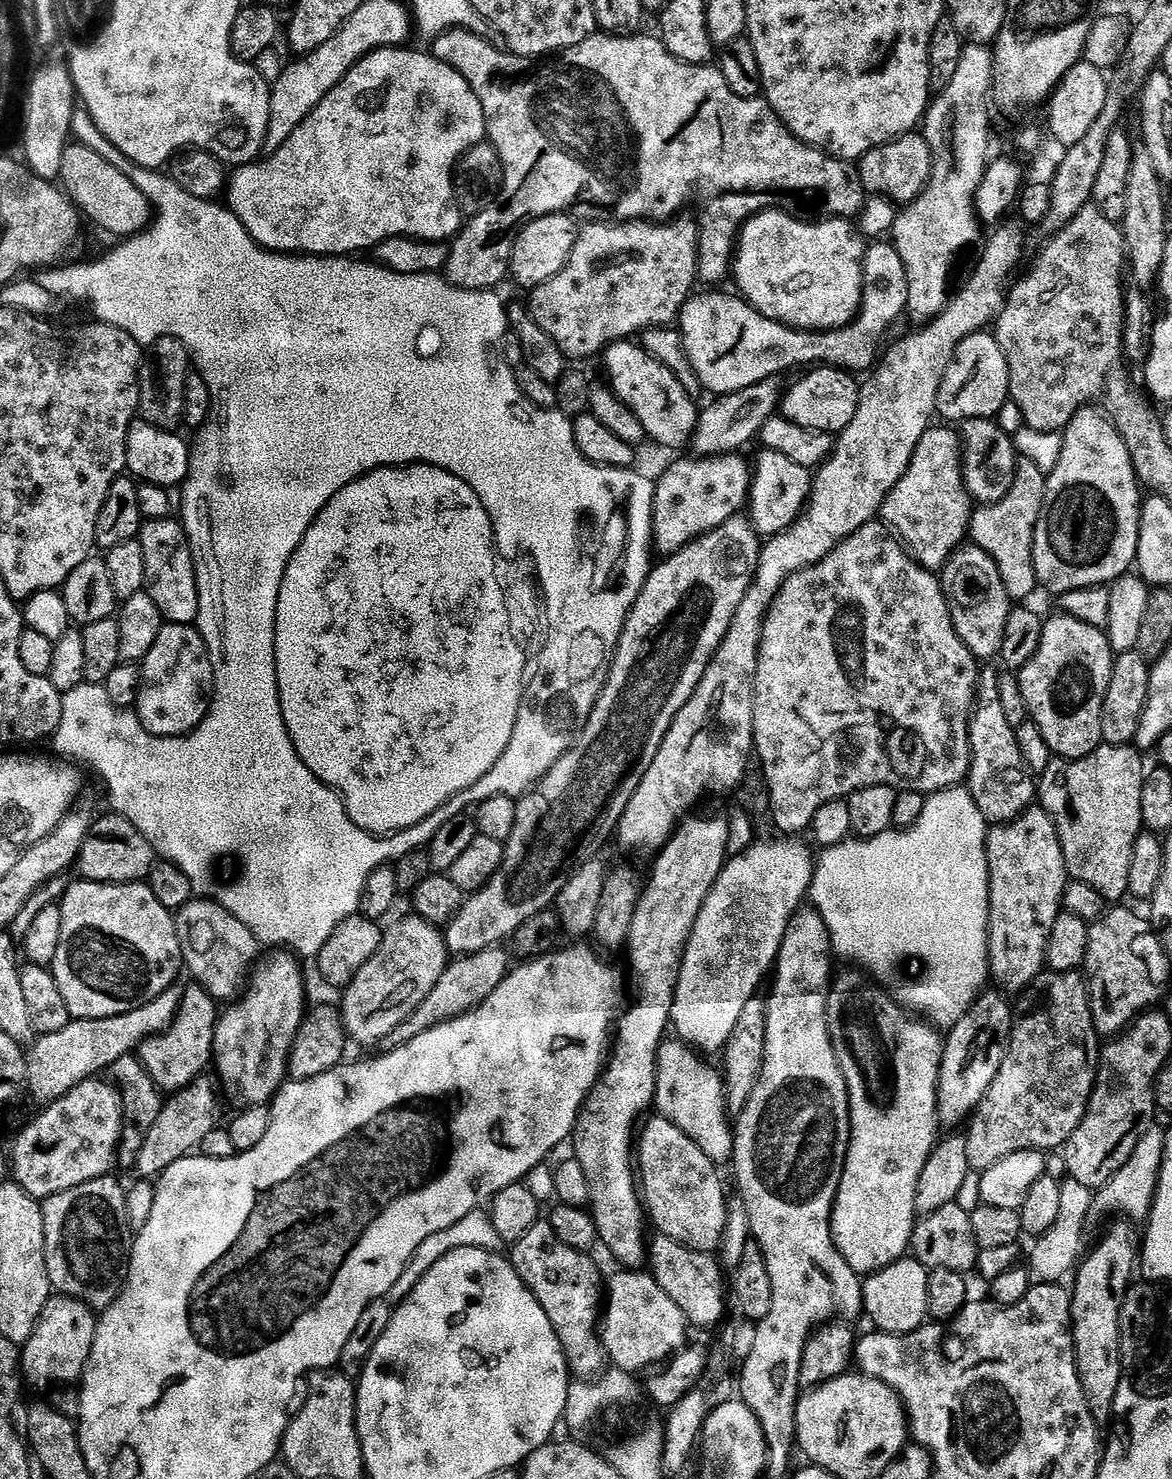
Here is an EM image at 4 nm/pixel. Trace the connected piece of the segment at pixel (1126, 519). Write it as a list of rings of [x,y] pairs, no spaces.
[[[1099,407],[1077,408],[1063,429],[1062,439],[1064,445],[1058,462],[1044,481],[1044,501],[1032,547],[1037,581],[1055,594],[1111,585],[1112,581],[1125,575],[1135,565],[1142,503],[1142,488],[1132,469],[1130,450],[1120,437],[1119,430]]]

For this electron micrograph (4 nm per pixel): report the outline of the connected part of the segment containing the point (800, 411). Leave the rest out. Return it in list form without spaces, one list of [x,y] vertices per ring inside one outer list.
[[[816,366],[800,375],[804,374],[785,390],[778,408],[779,415],[798,426],[806,426],[806,430],[829,434],[843,432],[854,418],[860,401],[861,385],[857,377],[843,368],[831,366]]]

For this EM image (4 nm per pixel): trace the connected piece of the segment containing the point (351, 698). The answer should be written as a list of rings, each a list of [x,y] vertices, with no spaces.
[[[427,466],[382,468],[369,472],[361,480],[350,482],[350,486],[346,486],[342,490],[338,490],[338,494],[334,494],[334,498],[318,514],[318,518],[312,523],[310,530],[306,530],[306,538],[302,538],[298,550],[294,550],[294,554],[286,566],[286,574],[282,578],[282,586],[278,594],[278,614],[276,615],[276,669],[278,670],[278,694],[280,695],[282,714],[286,722],[286,730],[292,739],[292,748],[298,750],[298,758],[302,758],[302,762],[310,770],[310,774],[314,774],[319,783],[326,788],[331,788],[333,792],[342,797],[344,809],[348,812],[348,816],[362,830],[373,834],[391,834],[422,822],[422,818],[434,814],[434,810],[438,810],[438,806],[442,806],[462,790],[472,788],[474,782],[481,780],[492,769],[494,762],[498,762],[498,758],[502,758],[506,746],[510,746],[510,734],[514,734],[514,722],[518,718],[518,706],[524,696],[526,673],[520,669],[518,647],[512,646],[514,641],[518,639],[510,638],[510,629],[514,626],[502,626],[502,614],[496,614],[496,610],[502,612],[502,606],[496,606],[496,602],[492,602],[492,598],[496,598],[496,596],[492,596],[492,594],[496,594],[496,590],[492,590],[492,582],[502,582],[498,571],[496,571],[496,564],[498,565],[496,535],[482,502],[478,502],[478,494],[474,494],[474,490],[470,490],[470,486],[466,482],[462,482],[462,478],[458,478],[449,472],[442,472],[439,468]]]

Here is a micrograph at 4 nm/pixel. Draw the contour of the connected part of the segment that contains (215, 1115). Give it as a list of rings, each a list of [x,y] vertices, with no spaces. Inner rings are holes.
[[[203,1074],[194,1082],[190,1082],[181,1092],[171,1093],[165,1099],[164,1109],[158,1114],[154,1126],[150,1126],[150,1134],[146,1134],[146,1142],[142,1142],[142,1150],[138,1150],[135,1171],[156,1178],[167,1168],[174,1166],[174,1162],[178,1162],[183,1156],[193,1155],[206,1134],[216,1130],[221,1123],[221,1092],[221,1085],[211,1075]]]

